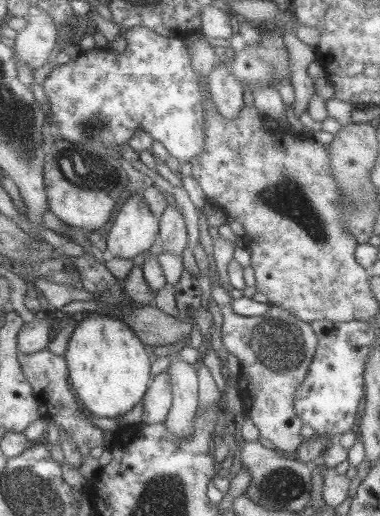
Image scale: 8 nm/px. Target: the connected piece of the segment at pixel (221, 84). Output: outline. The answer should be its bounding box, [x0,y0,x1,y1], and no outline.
[206,64,243,120]

